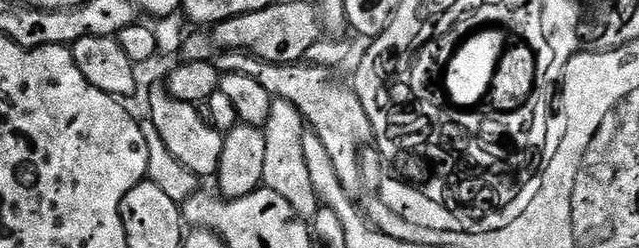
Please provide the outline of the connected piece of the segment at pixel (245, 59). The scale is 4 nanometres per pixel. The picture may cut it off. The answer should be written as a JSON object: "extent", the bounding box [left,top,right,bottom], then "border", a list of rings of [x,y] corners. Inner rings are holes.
{"extent":[213,49,374,195],"border":[[[235,49],[219,53],[213,63],[219,74],[249,75],[251,79],[256,79],[256,83],[264,86],[264,91],[268,91],[275,98],[290,101],[302,112],[307,126],[320,139],[320,143],[324,143],[344,191],[354,195],[363,188],[362,148],[372,141],[374,128],[368,119],[368,111],[364,111],[364,103],[349,84],[341,85],[329,73],[329,68],[320,65],[269,65],[264,59],[256,59],[250,53],[241,53]]]}

